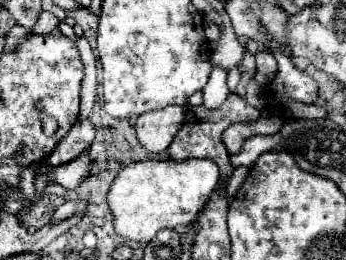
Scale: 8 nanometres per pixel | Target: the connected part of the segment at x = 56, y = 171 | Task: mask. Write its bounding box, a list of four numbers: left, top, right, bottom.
[34,152,94,192]

